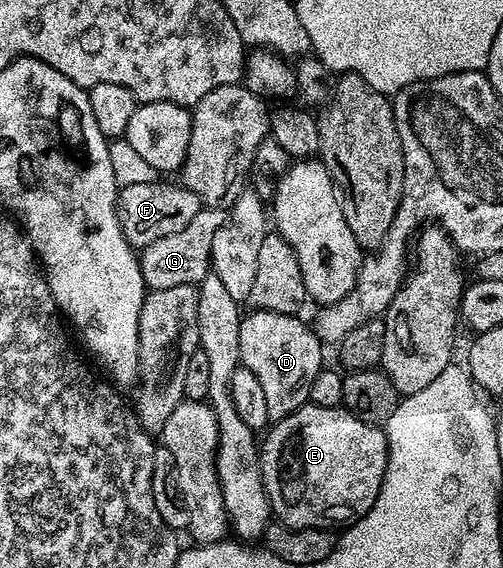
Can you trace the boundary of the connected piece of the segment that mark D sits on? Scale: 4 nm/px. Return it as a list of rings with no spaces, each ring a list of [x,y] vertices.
[[[257,308],[249,312],[251,314],[247,313],[240,324],[240,362],[250,369],[252,376],[256,376],[256,380],[260,380],[268,403],[268,416],[271,420],[277,420],[296,412],[301,406],[310,402],[312,380],[316,380],[318,373],[324,369],[324,362],[322,362],[324,344],[307,323],[305,326],[301,322],[301,317]]]

